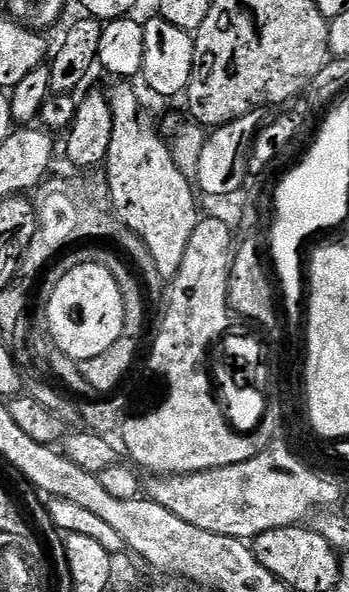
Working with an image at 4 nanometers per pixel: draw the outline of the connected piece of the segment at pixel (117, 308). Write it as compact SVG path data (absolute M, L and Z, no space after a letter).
M83 264L70 272L53 287L49 304L49 337L57 349L63 351L74 361L98 358L98 354L106 354L124 329L124 303L122 290L118 290L118 282L114 282L114 274L97 264Z

